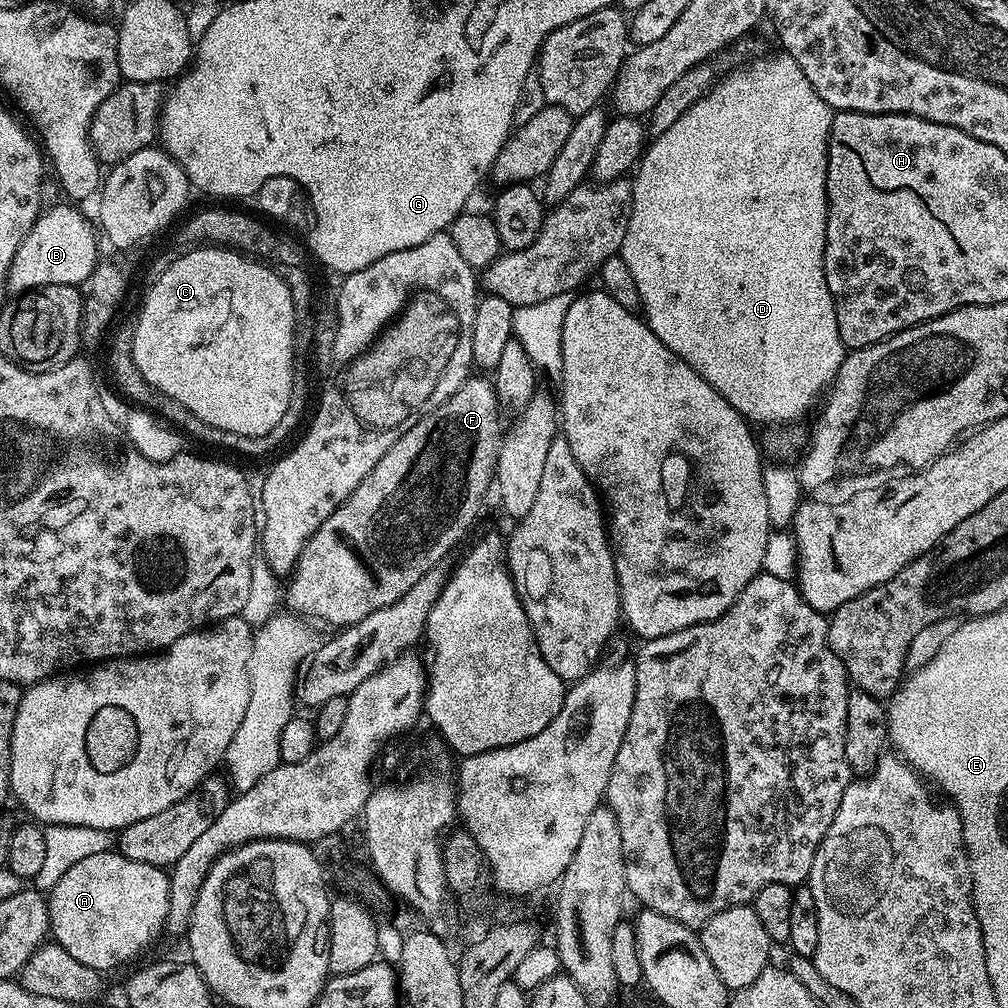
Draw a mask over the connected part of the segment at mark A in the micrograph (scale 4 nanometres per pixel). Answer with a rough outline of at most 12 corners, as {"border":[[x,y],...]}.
{"border":[[119,850],[47,893],[51,939],[101,974],[165,931],[165,869]]}

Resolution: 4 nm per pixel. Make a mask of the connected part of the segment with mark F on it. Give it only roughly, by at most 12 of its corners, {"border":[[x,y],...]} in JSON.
{"border":[[475,376],[314,530],[282,592],[333,629],[471,530],[502,401]]}

